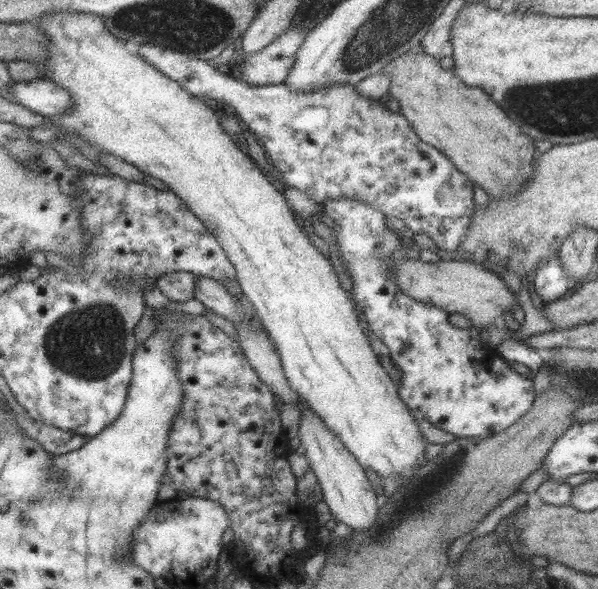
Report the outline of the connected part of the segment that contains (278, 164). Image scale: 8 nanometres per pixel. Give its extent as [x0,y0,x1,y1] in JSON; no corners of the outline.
[137,43,475,251]

